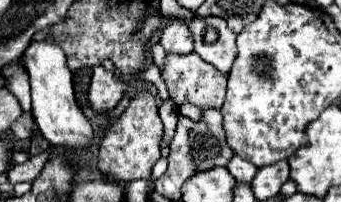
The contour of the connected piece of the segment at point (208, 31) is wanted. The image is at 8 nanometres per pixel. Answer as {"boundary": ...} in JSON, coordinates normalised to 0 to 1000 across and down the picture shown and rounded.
{"boundary":[[[613,84],[566,94],[548,124],[566,163],[572,252],[589,272],[589,292],[630,322],[648,361],[672,361],[683,292],[695,272],[695,173],[666,134],[666,114],[642,84]]]}

